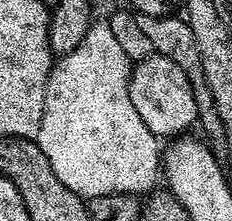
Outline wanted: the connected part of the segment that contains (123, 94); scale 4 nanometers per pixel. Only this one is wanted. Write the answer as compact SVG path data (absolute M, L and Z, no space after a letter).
M93 21L86 37L82 37L82 45L59 56L52 64L52 72L46 81L38 142L42 153L46 153L46 161L50 161L54 173L58 173L58 181L85 200L110 193L140 197L151 192L161 178L161 140L146 129L142 117L138 117L134 104L130 102L128 79L132 76L133 66L133 60L126 57L107 21Z

